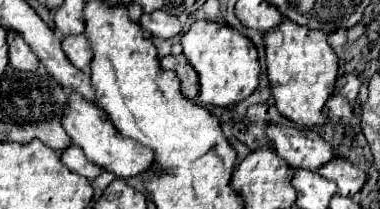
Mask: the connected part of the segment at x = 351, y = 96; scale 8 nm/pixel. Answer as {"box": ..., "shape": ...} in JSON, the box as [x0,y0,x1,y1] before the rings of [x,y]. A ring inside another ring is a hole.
{"box":[332,74,360,102],"shape":[[[344,74],[336,80],[332,96],[346,96],[350,102],[354,102],[358,96],[358,90],[360,90],[360,80],[354,74]]]}

